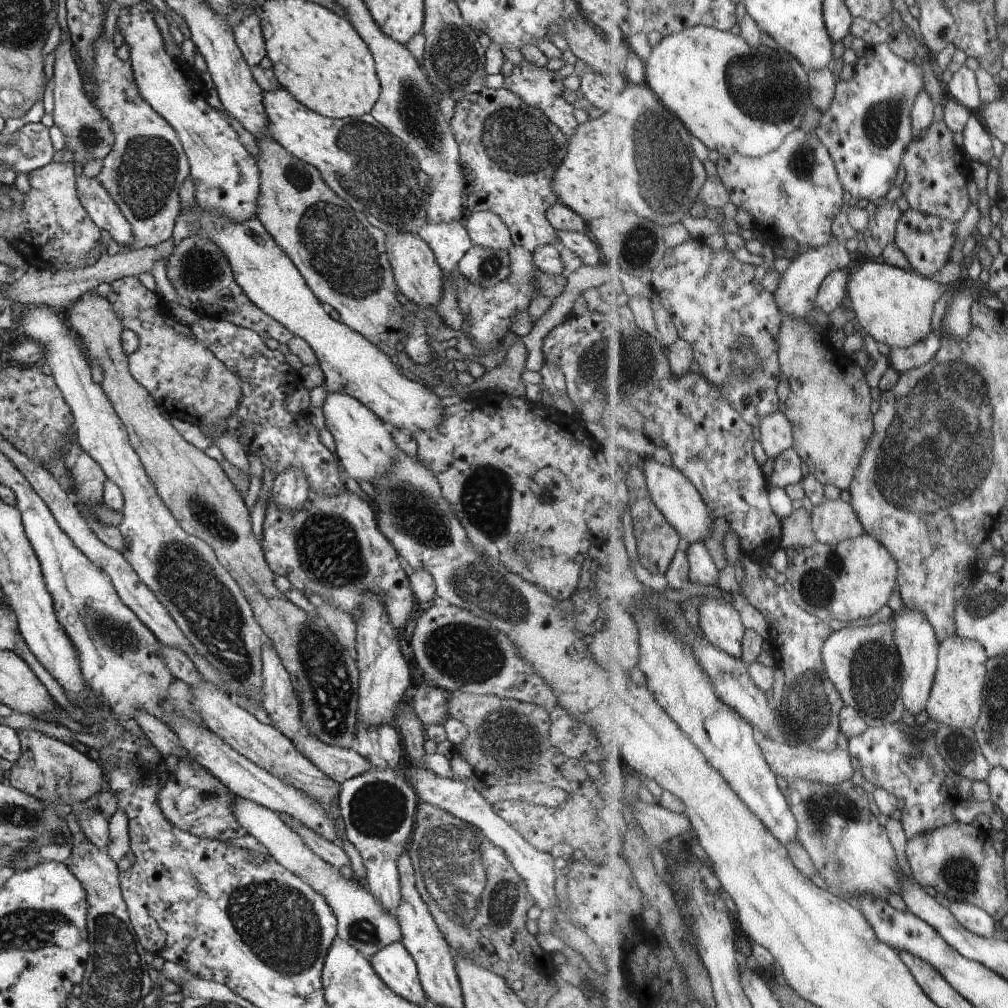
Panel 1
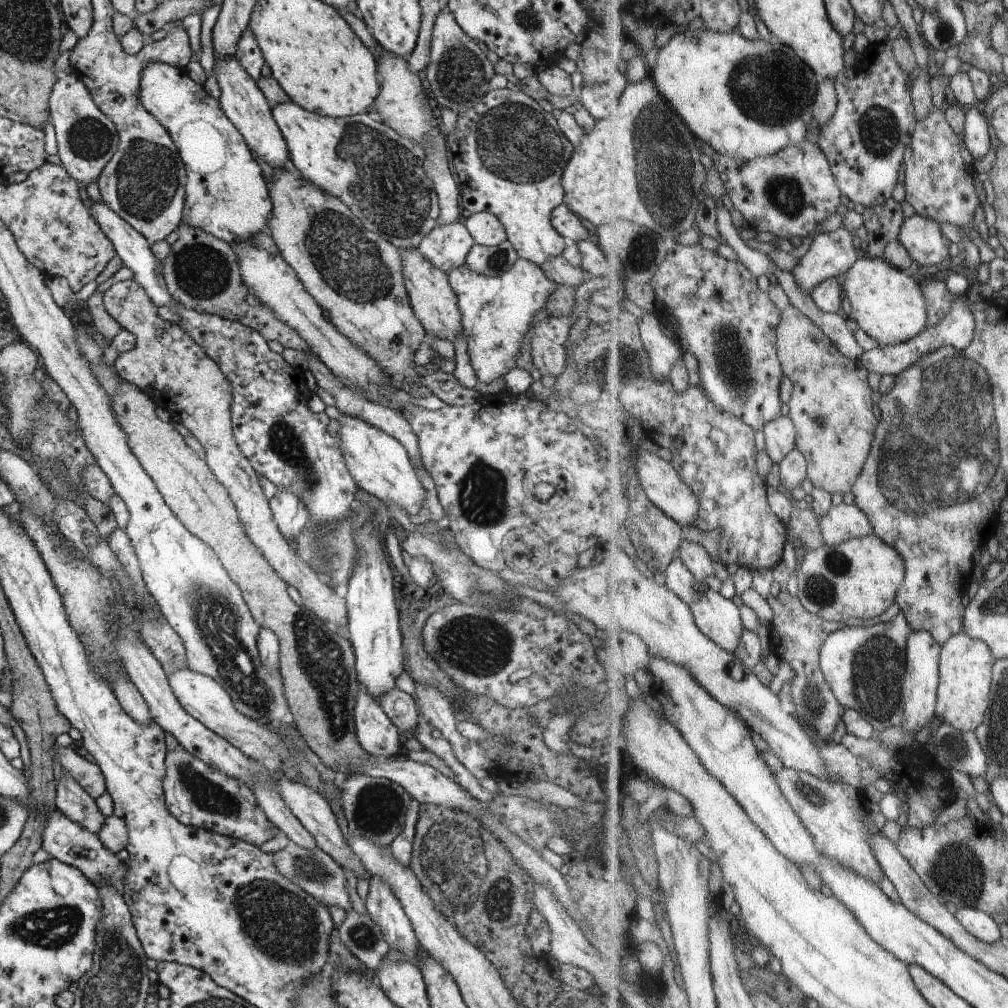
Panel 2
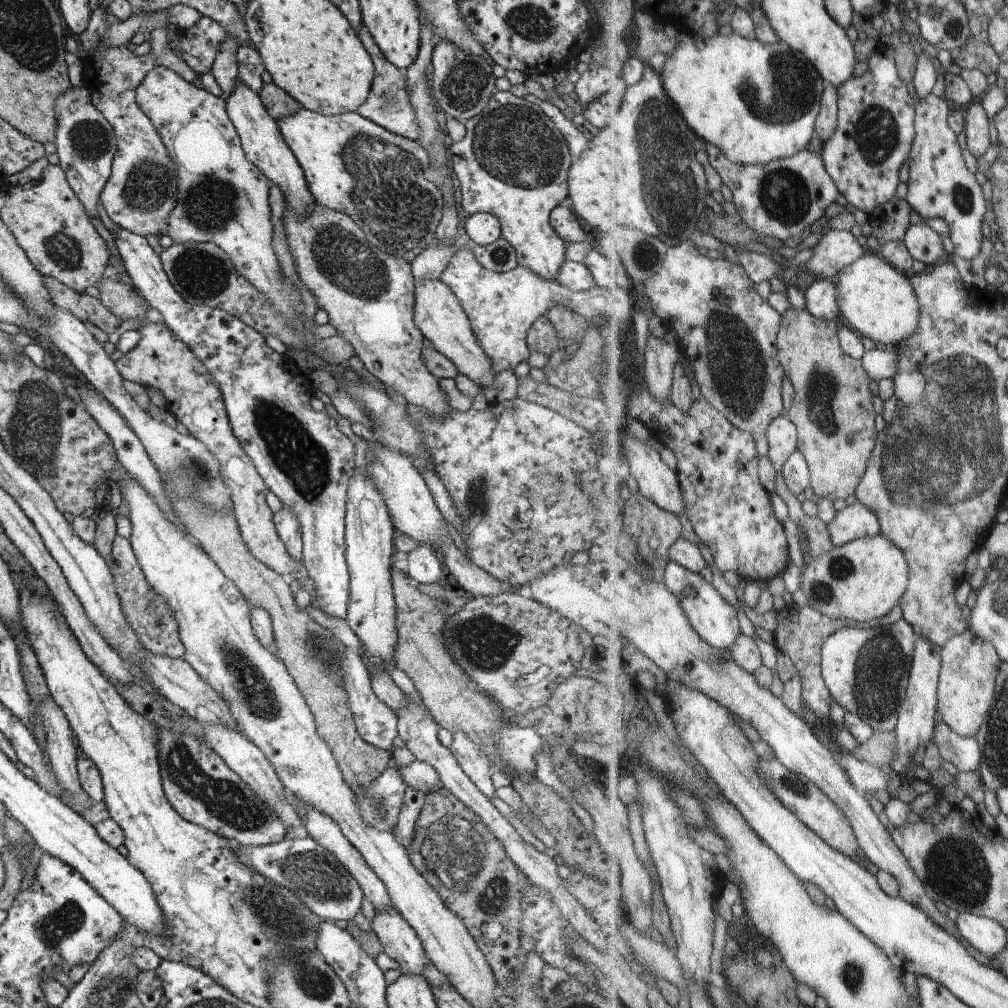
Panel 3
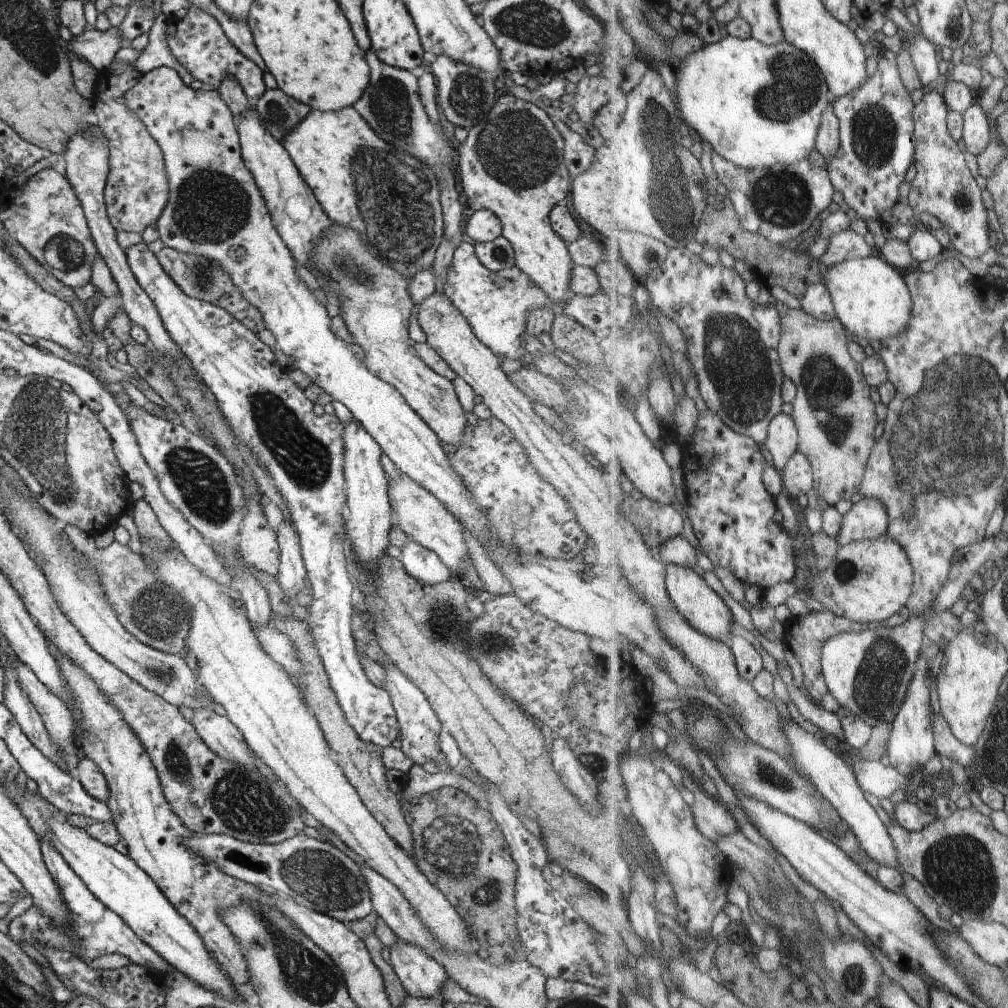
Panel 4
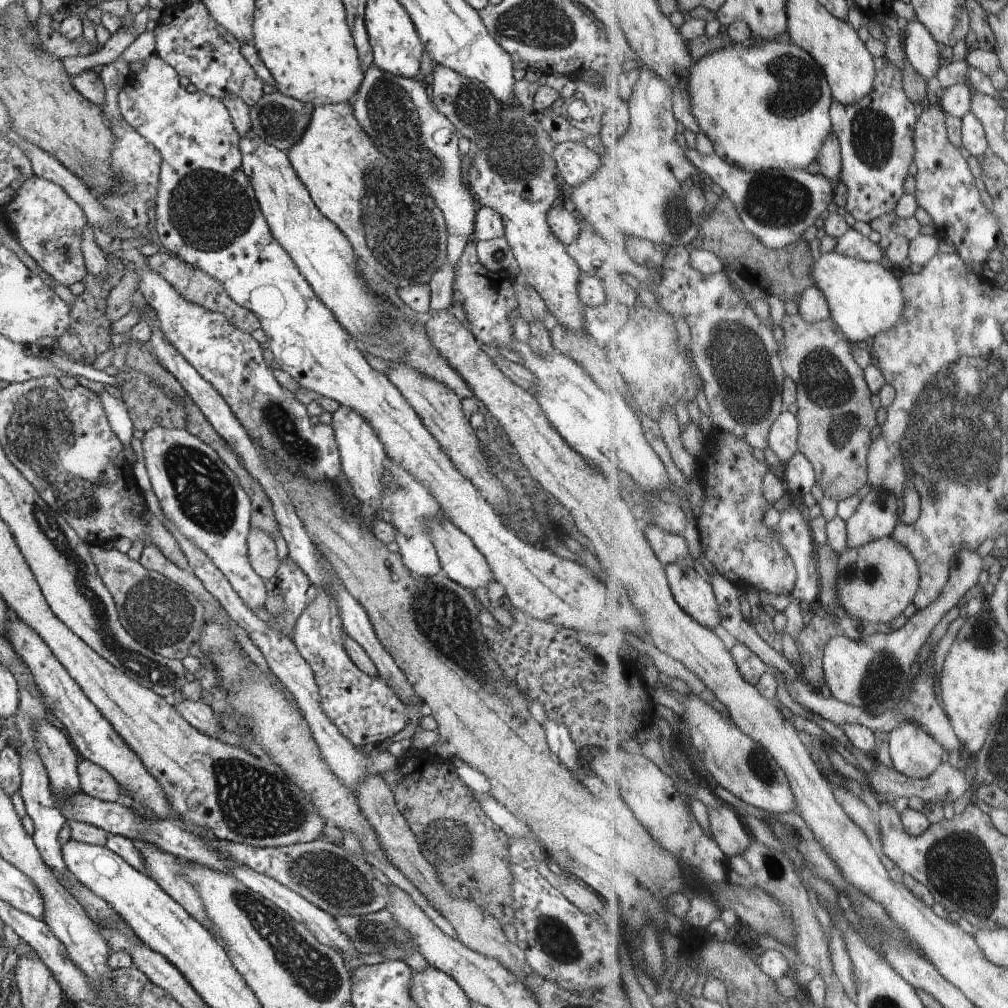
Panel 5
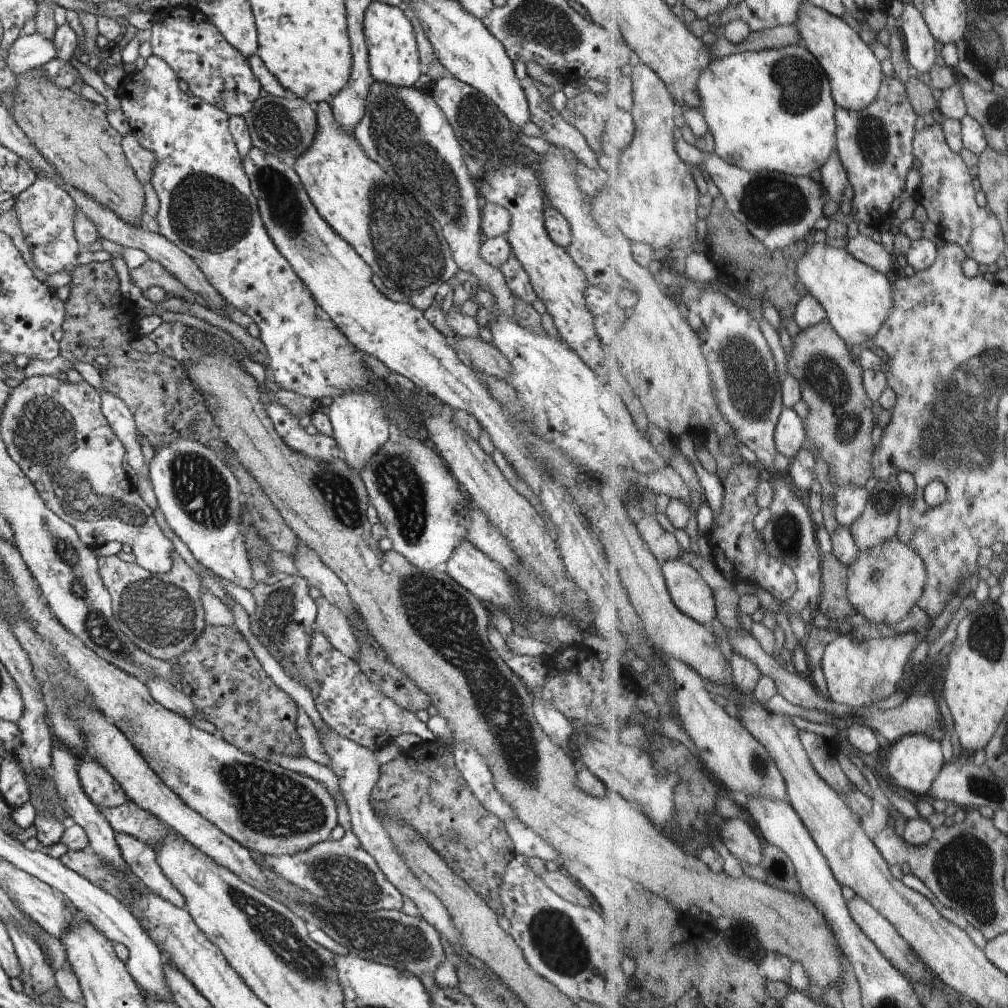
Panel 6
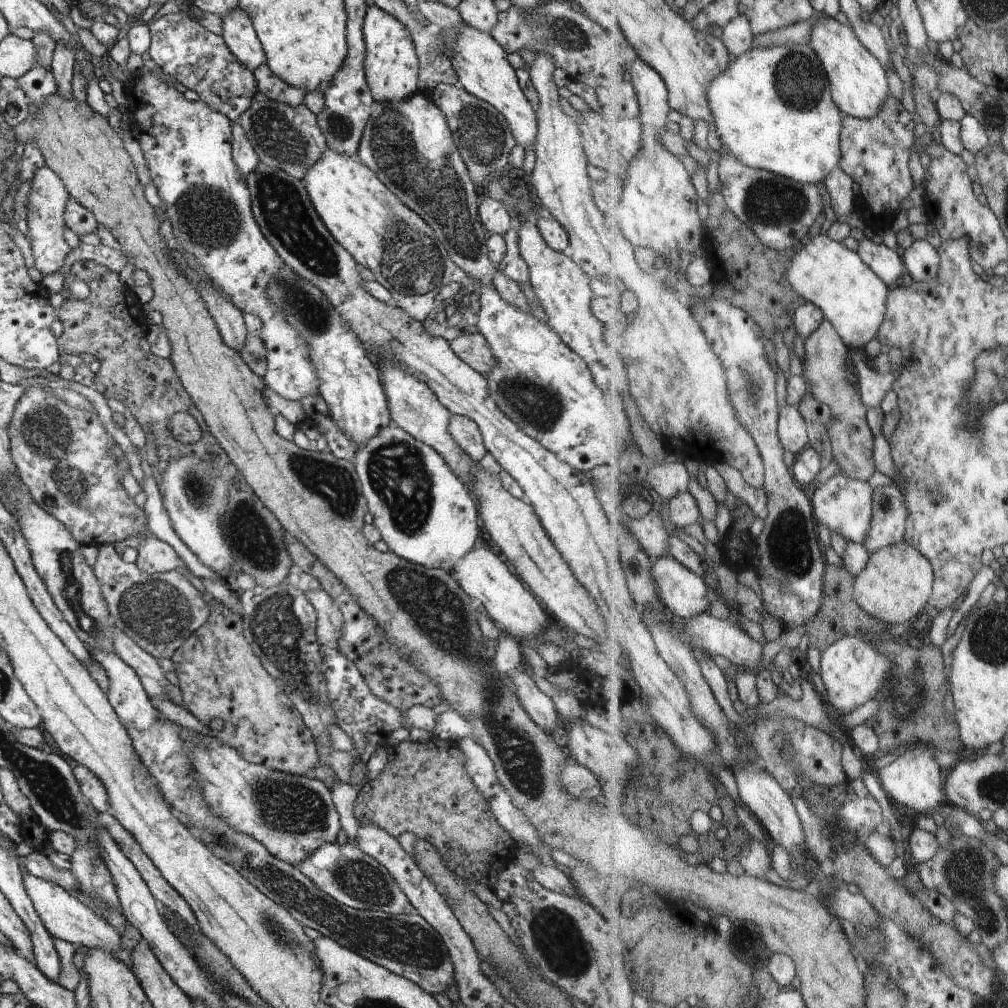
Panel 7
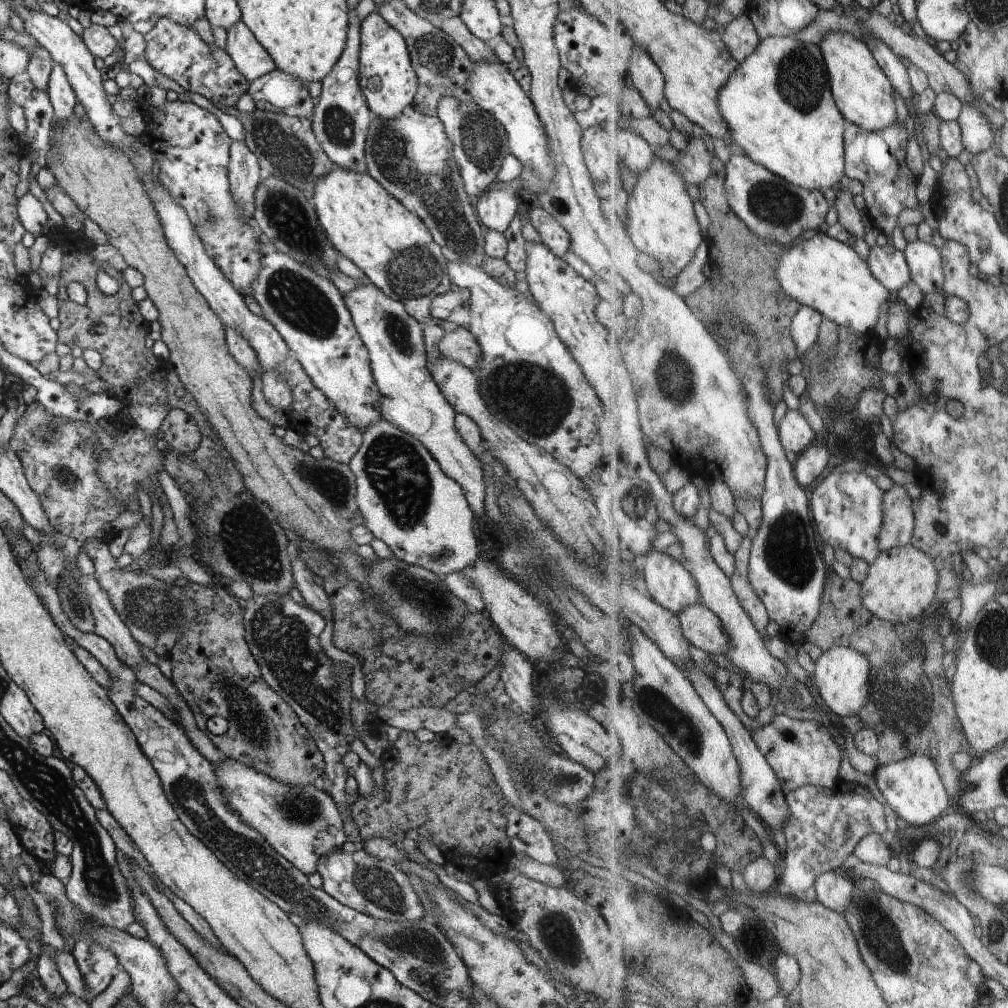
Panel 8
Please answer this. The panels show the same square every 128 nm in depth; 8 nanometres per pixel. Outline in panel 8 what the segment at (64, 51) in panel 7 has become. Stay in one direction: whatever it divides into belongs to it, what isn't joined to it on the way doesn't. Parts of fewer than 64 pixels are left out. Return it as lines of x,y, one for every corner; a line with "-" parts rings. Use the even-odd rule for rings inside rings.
58,62
53,64
53,68
48,80
47,92
52,104
52,108
54,110
54,118
52,120
52,130
54,130
53,126
55,124
58,124
58,122
62,122
62,120
66,120
66,118
71,118
74,106
76,106
77,102
76,94
74,94
74,90
72,90
70,82
68,82
68,78
64,72
64,68
62,68
62,66
58,64

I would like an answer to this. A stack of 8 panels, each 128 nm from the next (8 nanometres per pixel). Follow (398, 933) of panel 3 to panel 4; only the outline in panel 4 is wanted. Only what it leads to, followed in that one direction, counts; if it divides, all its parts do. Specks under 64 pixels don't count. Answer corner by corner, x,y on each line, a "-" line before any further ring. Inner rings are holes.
397,938
394,946
388,947
390,961
405,991
416,998
434,1000
438,1004
445,1002
442,988
449,976
445,968
428,956
422,948

